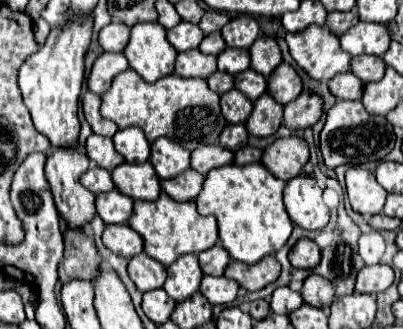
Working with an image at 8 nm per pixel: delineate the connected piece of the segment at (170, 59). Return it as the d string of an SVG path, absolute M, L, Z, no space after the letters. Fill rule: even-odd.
M143 22L131 28L131 40L123 52L129 66L147 82L155 82L175 68L177 50L167 40L167 30L157 22Z

